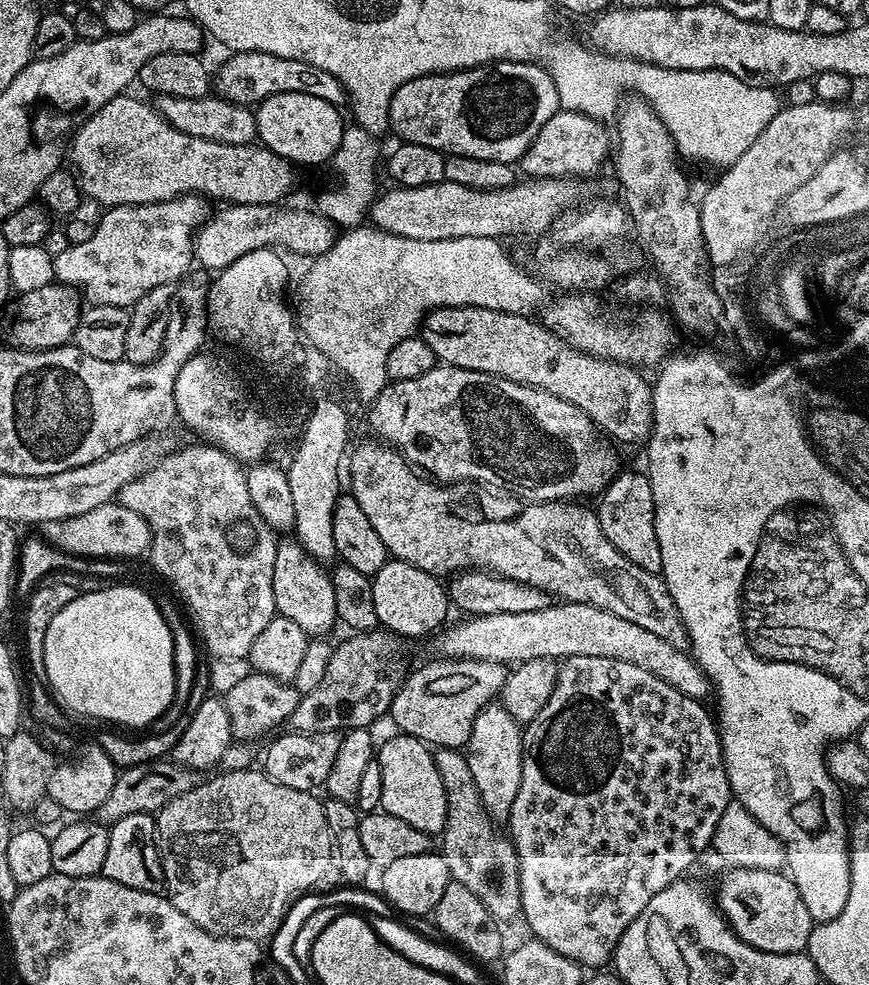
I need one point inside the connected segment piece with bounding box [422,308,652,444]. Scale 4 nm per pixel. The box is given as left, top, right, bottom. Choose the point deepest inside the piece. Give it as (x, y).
(618, 400)

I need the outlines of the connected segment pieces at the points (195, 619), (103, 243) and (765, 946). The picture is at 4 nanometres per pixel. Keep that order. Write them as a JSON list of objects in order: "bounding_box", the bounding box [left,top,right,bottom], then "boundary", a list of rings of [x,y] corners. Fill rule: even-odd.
[{"bounding_box":[119,442,277,659],"boundary":[[[199,442],[189,448],[169,451],[149,472],[122,486],[119,503],[125,504],[134,514],[142,514],[152,531],[152,546],[146,560],[173,588],[175,599],[186,613],[200,640],[213,653],[215,659],[245,659],[258,634],[277,615],[274,602],[274,558],[277,537],[265,520],[256,513],[250,498],[245,469],[221,448]]]},{"bounding_box":[54,194,208,309],"boundary":[[[189,194],[153,204],[117,204],[109,207],[94,238],[89,238],[87,242],[70,244],[67,250],[54,257],[55,279],[79,290],[89,305],[109,304],[131,309],[138,302],[138,298],[142,298],[142,294],[163,284],[171,285],[185,275],[184,267],[193,259],[193,241],[190,237],[197,226],[208,220],[208,204],[205,197]]]},{"bounding_box":[718,866,814,954],"boundary":[[[732,866],[720,880],[718,907],[729,928],[746,943],[774,954],[803,953],[808,947],[814,922],[791,875],[783,871],[750,870]]]}]

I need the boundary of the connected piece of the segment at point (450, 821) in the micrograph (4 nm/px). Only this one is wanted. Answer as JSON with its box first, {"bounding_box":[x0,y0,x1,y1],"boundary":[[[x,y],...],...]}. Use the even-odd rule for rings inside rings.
{"bounding_box":[434,748,522,922],"boundary":[[[436,748],[434,755],[442,786],[446,790],[446,822],[442,839],[442,855],[455,883],[466,886],[490,910],[497,922],[512,920],[521,915],[522,886],[520,885],[520,863],[511,839],[496,840],[488,829],[490,817],[480,801],[478,786],[470,774],[467,755],[455,748]]]}

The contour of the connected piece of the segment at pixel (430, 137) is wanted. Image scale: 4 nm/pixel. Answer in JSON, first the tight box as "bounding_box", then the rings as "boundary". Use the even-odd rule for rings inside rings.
{"bounding_box":[388,60,561,165],"boundary":[[[501,60],[495,66],[462,68],[451,72],[433,72],[431,76],[419,76],[413,80],[407,80],[402,86],[398,86],[398,90],[394,90],[394,94],[390,98],[388,123],[391,131],[393,133],[396,131],[403,143],[430,146],[434,150],[444,153],[445,157],[465,155],[466,158],[488,159],[511,165],[513,162],[519,161],[520,156],[530,146],[530,142],[534,142],[538,130],[542,130],[542,126],[546,126],[546,122],[550,122],[550,118],[554,118],[554,114],[559,111],[561,111],[561,107],[556,83],[554,78],[550,78],[547,70],[534,63],[522,64],[518,60]]]}

